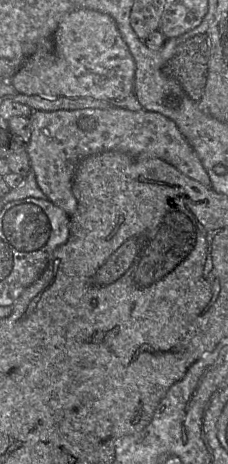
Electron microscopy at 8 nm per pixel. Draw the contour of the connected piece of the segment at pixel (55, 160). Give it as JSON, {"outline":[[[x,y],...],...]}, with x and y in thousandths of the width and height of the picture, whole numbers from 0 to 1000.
{"outline":[[[522,231],[368,233],[338,237],[145,239],[127,250],[136,293],[110,310],[136,369],[206,429],[311,466],[338,448],[320,388],[346,351],[377,338],[461,325],[522,325],[592,341],[689,341],[737,349],[816,379],[921,403],[925,390],[855,323],[776,269],[706,244],[618,235],[575,239]]]}

